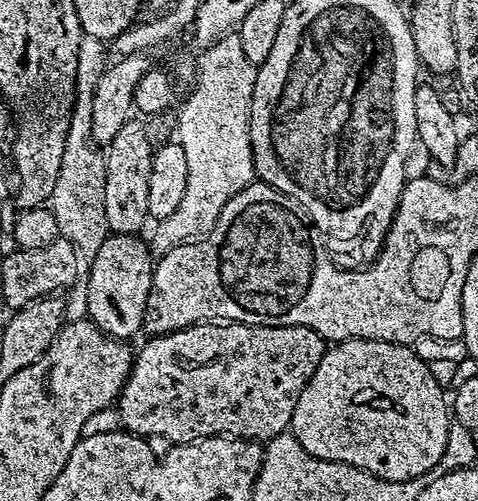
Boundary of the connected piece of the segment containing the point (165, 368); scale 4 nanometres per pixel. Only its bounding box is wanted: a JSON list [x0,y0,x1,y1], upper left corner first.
[114,320,326,444]

